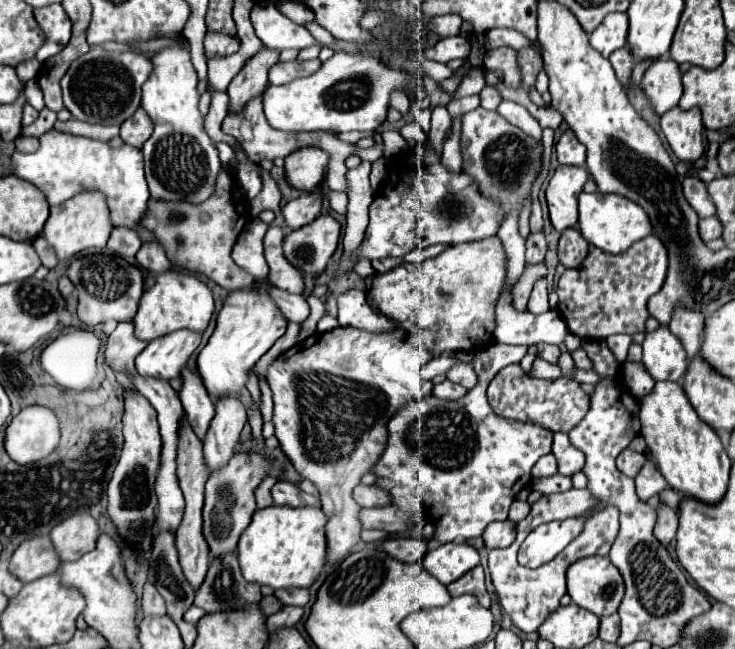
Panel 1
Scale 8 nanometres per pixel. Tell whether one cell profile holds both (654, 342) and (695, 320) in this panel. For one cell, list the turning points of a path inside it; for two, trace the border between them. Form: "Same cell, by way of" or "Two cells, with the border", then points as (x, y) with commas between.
Two cells, with the border (668, 325), (670, 333), (673, 333), (674, 337), (678, 338), (678, 341), (682, 344), (682, 349), (685, 349), (686, 359), (688, 360), (688, 363)

